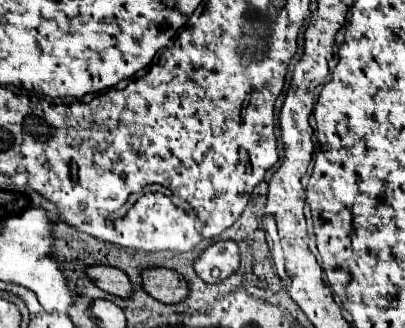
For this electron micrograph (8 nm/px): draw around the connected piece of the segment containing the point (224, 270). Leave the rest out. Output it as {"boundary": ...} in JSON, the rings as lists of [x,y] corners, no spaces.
{"boundary":[[[216,241],[194,261],[196,275],[206,283],[218,283],[230,277],[240,265],[238,245],[234,241]]]}

